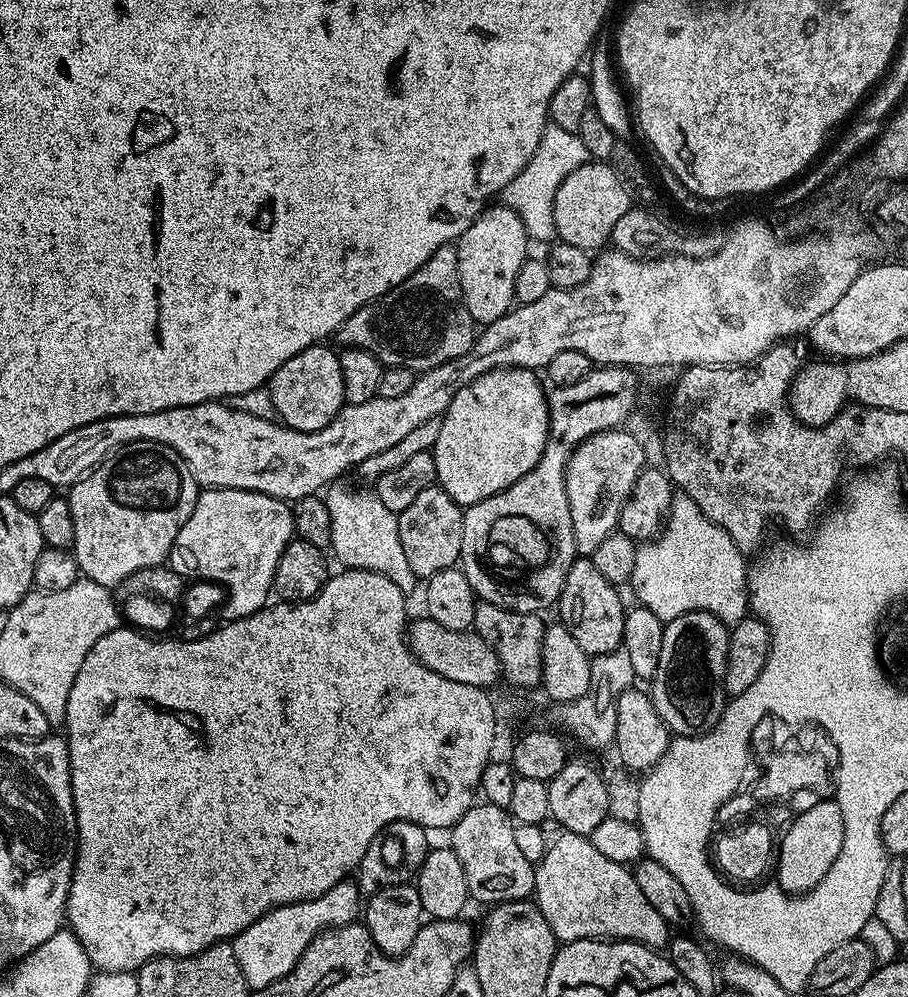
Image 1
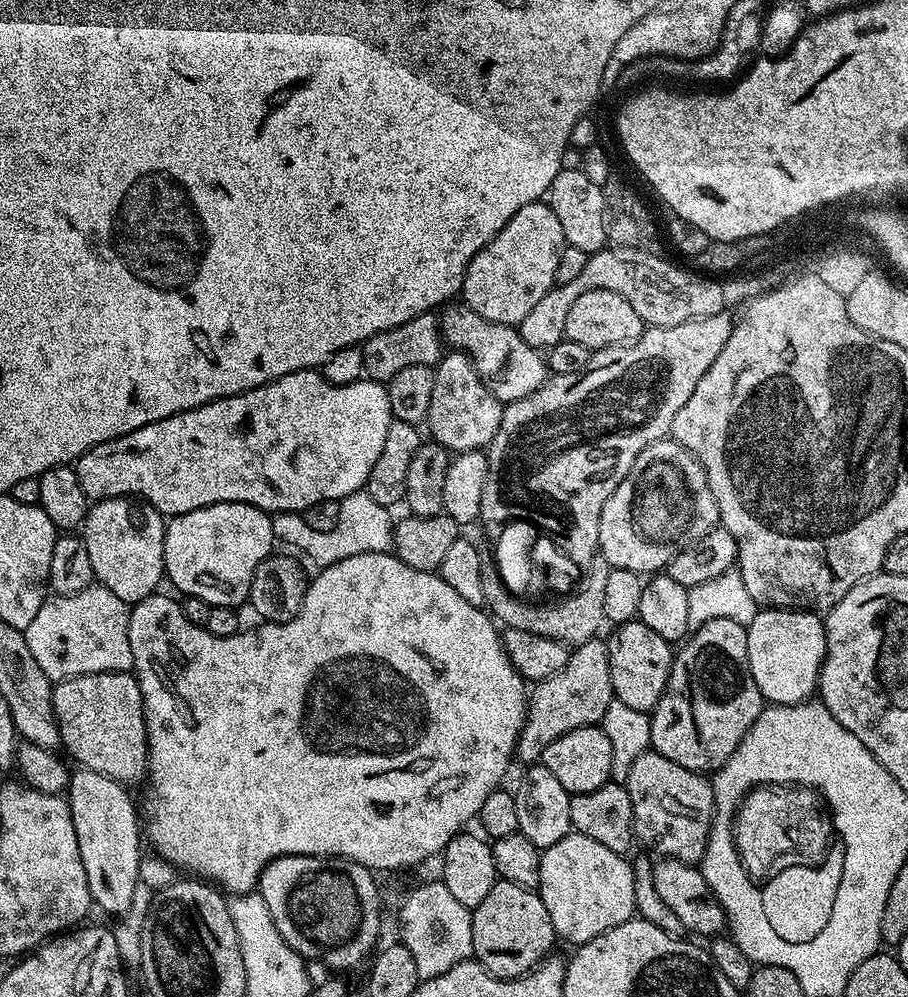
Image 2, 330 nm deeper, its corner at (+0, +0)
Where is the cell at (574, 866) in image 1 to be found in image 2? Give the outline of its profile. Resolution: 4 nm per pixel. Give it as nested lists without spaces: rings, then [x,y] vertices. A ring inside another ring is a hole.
[[[574,831],[562,838],[562,842],[554,842],[554,846],[541,851],[538,891],[546,906],[546,914],[550,914],[550,922],[554,922],[554,930],[561,941],[569,940],[572,946],[579,946],[633,919],[636,910],[634,874],[632,864],[624,860],[627,859],[621,853],[606,850],[606,846],[594,842],[594,838],[586,838],[586,834]]]

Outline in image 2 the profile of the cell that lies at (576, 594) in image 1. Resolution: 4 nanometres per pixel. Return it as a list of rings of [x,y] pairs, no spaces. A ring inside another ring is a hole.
[[[627,620],[611,629],[612,637],[607,637],[608,665],[612,695],[633,710],[651,713],[657,702],[664,697],[674,659],[673,645],[666,638],[654,634],[650,626],[639,620]]]

